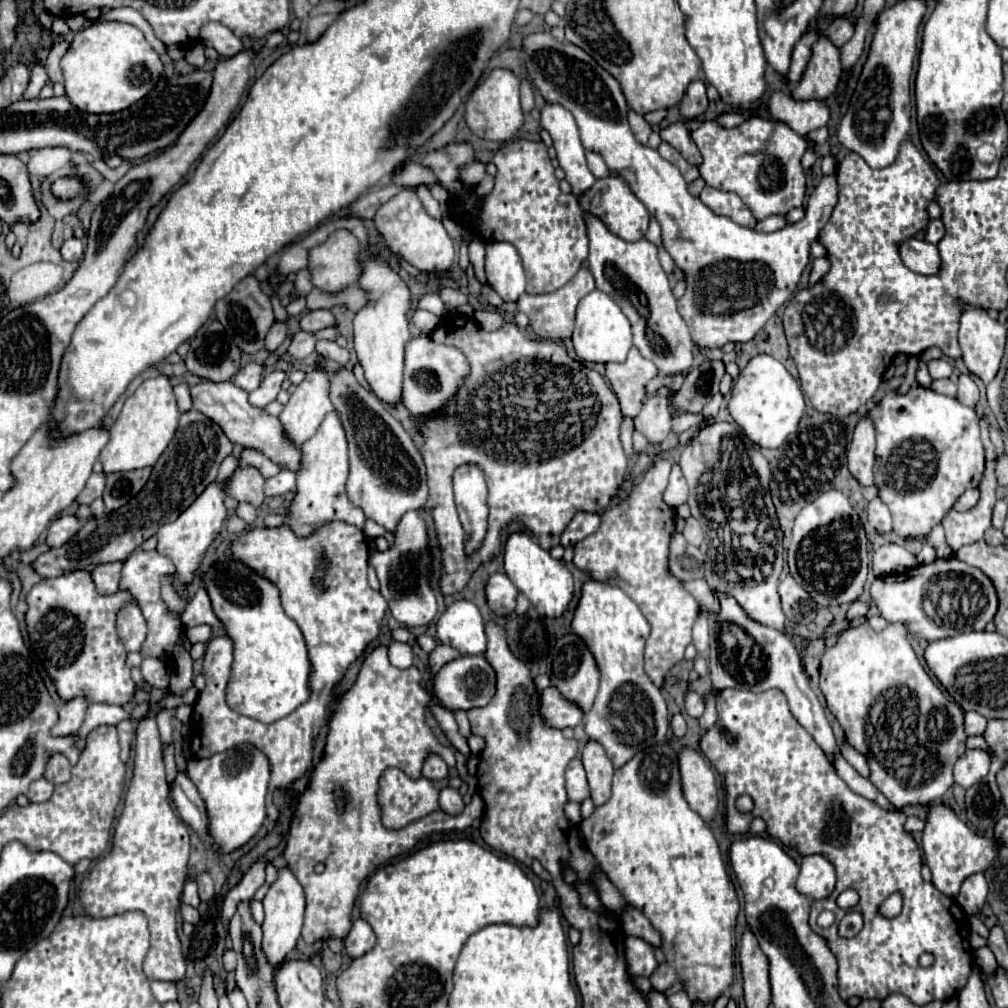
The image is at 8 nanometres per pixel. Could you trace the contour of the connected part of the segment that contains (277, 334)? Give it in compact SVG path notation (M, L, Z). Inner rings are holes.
M275 323L265 337L265 349L275 351L285 341L285 337L287 337L287 325L285 323Z

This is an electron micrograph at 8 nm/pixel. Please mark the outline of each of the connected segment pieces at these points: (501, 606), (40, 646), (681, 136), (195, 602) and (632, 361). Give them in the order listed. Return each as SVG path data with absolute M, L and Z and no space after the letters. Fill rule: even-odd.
M493 573L485 585L485 599L497 617L507 617L515 611L517 589L505 573Z
M73 571L53 579L41 579L27 593L27 633L33 649L43 653L43 665L49 673L57 695L63 701L85 697L87 703L127 705L133 701L137 685L127 667L127 651L117 637L115 619L121 607L137 603L135 597L121 589L113 595L99 595L89 571Z
M673 123L667 129L661 129L661 139L673 145L691 165L701 165L701 153L697 145L691 141L691 135L683 123Z
M201 587L195 597L189 601L185 613L181 615L181 623L183 627L195 627L195 625L211 625L211 627L223 627L219 617L213 613L211 609L211 599L207 595L207 589Z
M633 347L625 363L607 363L605 367L605 377L621 403L623 415L635 417L643 407L647 381L657 375L655 365L651 365L651 361L647 361L639 349Z

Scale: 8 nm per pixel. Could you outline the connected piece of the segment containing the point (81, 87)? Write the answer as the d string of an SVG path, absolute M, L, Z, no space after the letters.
M99 23L91 25L79 33L75 33L69 51L61 59L61 71L63 71L63 85L65 85L65 97L85 113L117 113L127 107L131 107L135 101L143 99L155 85L155 81L163 73L163 63L155 49L145 41L143 33L127 23Z

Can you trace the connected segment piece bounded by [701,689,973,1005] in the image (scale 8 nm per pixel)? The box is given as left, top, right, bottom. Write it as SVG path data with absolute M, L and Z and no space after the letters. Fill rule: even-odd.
M723 689L717 693L717 715L717 723L701 737L701 751L717 771L723 773L727 831L741 829L731 833L743 835L753 817L763 817L771 837L777 837L783 845L793 847L801 855L827 853L837 869L835 891L811 903L809 925L827 939L837 957L839 995L845 1001L853 995L881 1001L891 993L903 993L915 1005L957 997L973 969L967 917L955 899L951 901L935 889L933 883L921 879L919 847L903 829L907 817L901 811L889 813L873 801L853 793L845 781L839 779L835 767L827 761L819 745L815 745L813 737L791 715L789 703L779 689L763 693ZM723 729L733 737L733 743L723 737ZM743 793L751 795L755 801L755 809L747 815L735 809L735 799ZM845 889L855 889L859 893L855 911L865 919L861 933L853 939L837 935L837 925L845 911L837 907L835 899ZM893 891L901 891L903 911L887 919L877 911ZM823 909L835 913L835 923L827 929L817 925L817 915ZM921 953L931 953L935 957L931 967L919 965Z

